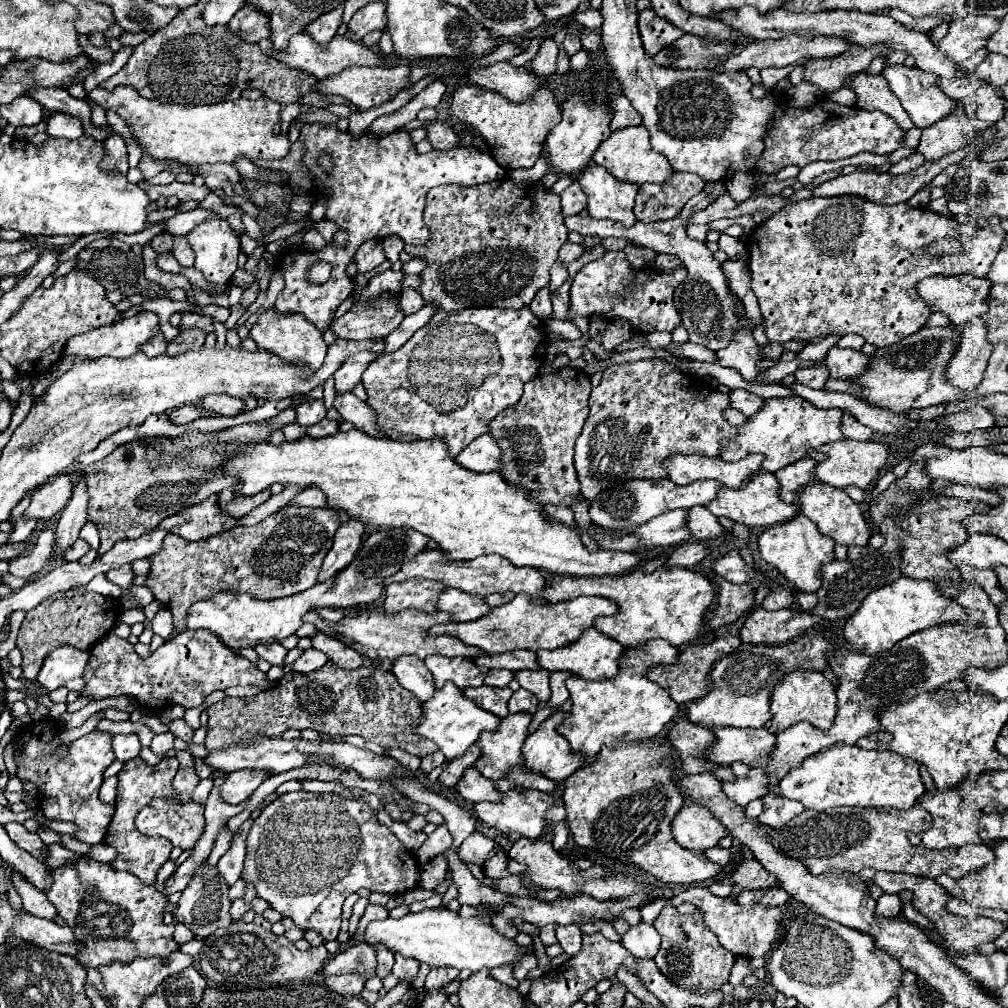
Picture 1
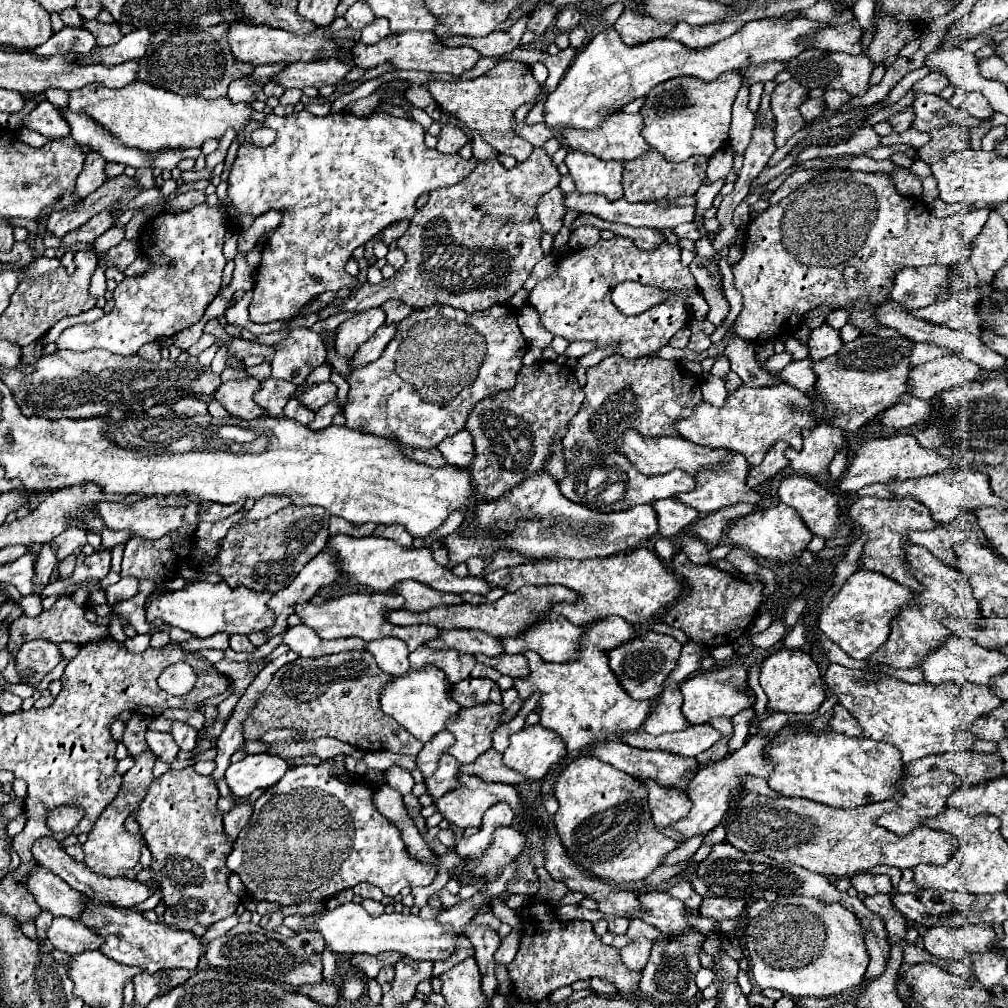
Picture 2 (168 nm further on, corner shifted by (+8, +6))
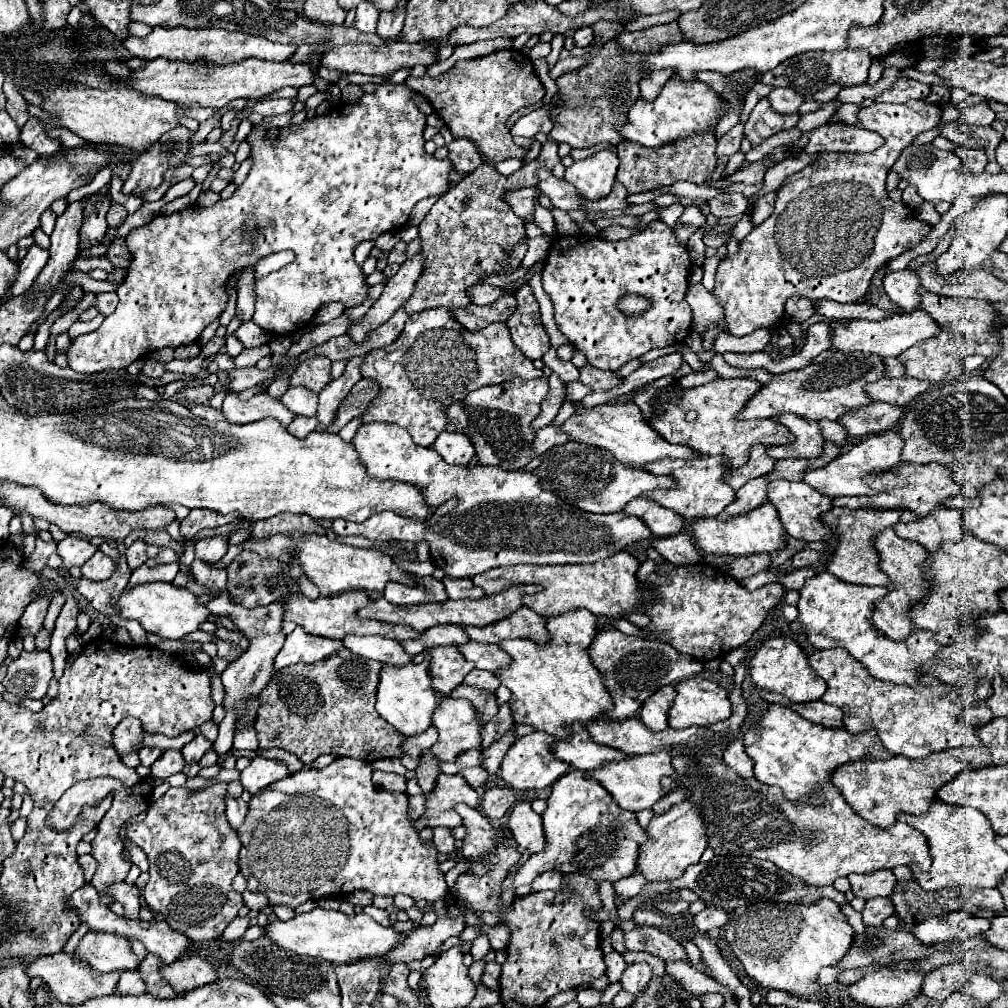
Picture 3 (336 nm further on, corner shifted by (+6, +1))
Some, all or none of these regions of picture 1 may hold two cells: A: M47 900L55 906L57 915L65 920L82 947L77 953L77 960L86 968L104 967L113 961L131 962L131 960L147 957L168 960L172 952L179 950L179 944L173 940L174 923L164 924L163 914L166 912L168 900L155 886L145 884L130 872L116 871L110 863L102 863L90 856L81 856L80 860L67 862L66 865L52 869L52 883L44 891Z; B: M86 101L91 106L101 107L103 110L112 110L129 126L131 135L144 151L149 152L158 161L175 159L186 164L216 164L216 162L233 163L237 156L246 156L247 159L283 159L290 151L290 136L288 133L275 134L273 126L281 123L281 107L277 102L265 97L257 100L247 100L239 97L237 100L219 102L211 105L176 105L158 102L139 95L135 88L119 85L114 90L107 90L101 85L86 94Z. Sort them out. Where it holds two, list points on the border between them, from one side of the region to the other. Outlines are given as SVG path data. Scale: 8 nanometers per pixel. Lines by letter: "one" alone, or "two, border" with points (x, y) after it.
A: one
B: one

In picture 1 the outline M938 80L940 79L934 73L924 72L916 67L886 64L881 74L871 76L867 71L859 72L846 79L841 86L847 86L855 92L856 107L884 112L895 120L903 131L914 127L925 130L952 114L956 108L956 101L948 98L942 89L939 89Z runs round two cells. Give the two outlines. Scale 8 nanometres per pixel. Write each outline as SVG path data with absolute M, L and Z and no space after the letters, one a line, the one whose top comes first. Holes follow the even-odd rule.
M887 64L884 66L882 73L887 80L888 87L891 87L891 91L899 98L901 106L911 117L914 127L920 130L928 129L929 126L955 111L956 101L948 98L942 89L939 89L938 80L940 79L934 73L924 72L916 67Z
M867 71L859 72L846 79L841 86L847 86L855 92L856 107L868 111L884 112L895 120L903 131L914 128L911 117L901 106L899 98L891 91L891 87L888 87L883 73L871 76Z

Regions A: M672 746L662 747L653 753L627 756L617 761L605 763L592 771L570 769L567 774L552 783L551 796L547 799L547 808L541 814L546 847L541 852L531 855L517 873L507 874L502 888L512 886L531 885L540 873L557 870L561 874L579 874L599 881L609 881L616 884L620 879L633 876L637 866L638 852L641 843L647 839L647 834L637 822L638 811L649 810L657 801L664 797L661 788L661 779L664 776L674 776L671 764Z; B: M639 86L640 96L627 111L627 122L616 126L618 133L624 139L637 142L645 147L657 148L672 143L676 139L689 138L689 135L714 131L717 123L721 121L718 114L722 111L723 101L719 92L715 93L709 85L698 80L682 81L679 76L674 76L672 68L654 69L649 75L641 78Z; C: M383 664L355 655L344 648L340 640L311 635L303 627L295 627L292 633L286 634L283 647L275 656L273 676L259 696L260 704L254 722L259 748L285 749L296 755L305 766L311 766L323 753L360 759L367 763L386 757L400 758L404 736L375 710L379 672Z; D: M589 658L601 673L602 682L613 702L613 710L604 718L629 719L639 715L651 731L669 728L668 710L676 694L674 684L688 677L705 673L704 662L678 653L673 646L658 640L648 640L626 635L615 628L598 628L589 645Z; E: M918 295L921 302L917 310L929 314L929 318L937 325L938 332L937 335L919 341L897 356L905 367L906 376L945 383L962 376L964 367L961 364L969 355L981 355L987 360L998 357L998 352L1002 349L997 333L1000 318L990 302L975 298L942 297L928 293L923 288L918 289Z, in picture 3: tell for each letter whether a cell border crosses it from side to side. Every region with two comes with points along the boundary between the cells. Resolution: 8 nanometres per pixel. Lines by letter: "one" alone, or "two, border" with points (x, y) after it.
A: two, border (584, 772), (583, 774), (587, 778), (594, 778), (620, 806), (635, 814)
B: two, border (673, 76), (662, 85), (653, 98), (640, 97)
C: two, border (343, 647), (321, 660), (311, 663), (296, 662), (274, 670)
D: two, border (673, 685), (665, 684), (655, 690), (641, 704), (638, 714)
E: one

